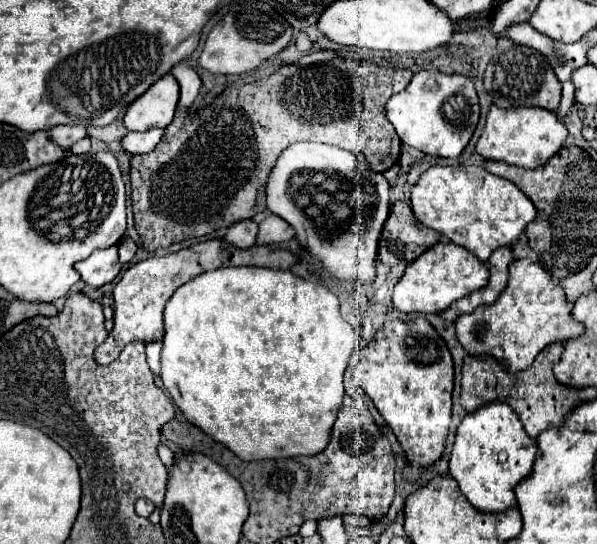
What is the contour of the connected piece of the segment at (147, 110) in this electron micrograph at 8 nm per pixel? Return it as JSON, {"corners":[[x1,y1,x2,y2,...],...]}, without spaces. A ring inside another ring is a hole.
{"corners":[[165,74,143,96,139,96,123,118,127,130,145,132,149,128,165,128,171,124,179,100,179,84,173,74]]}

